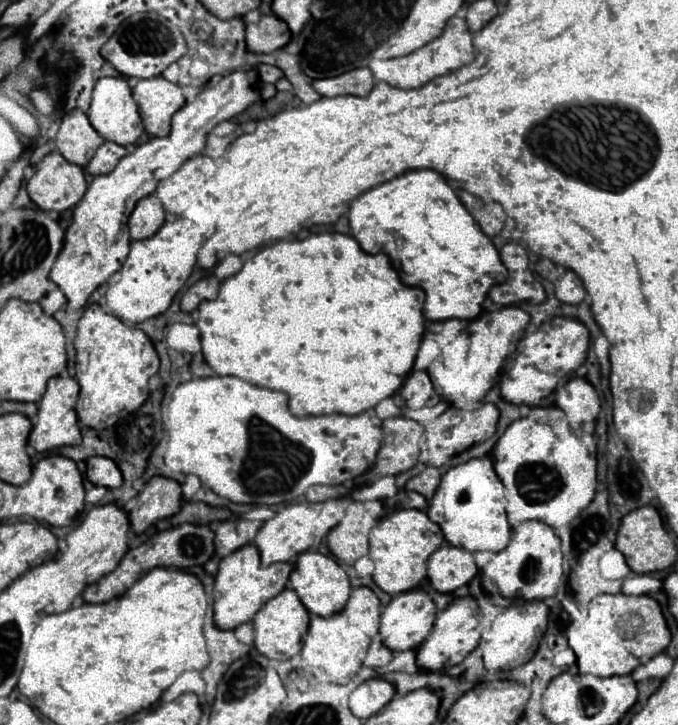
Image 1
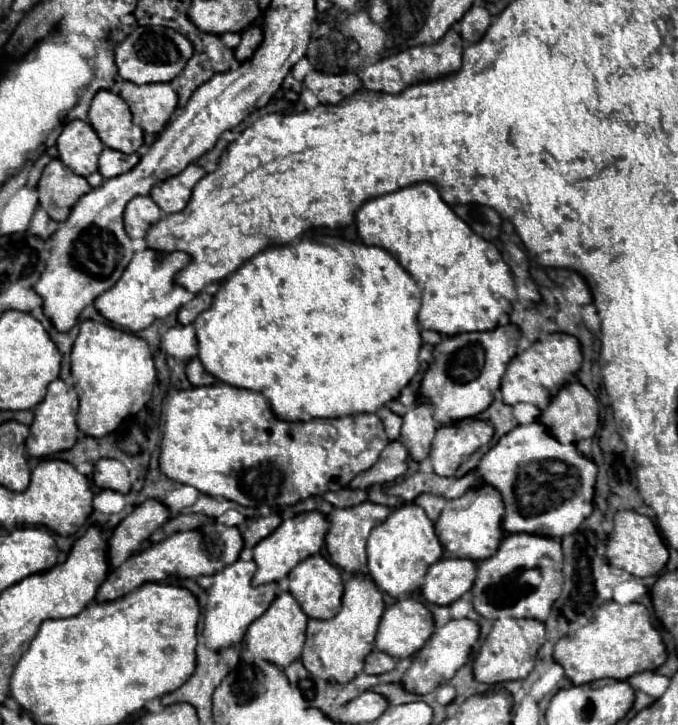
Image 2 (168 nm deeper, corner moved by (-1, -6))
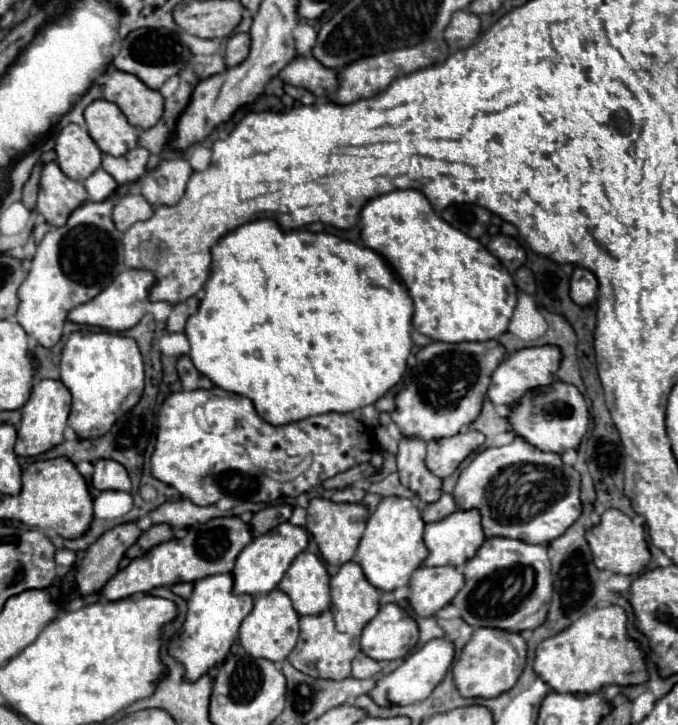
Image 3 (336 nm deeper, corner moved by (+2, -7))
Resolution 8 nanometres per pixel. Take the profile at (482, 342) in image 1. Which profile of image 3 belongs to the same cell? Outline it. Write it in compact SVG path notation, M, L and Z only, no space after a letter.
M495 339L485 343L431 341L417 353L417 365L397 393L397 409L391 413L391 419L403 435L417 435L425 441L459 433L481 413L491 375L503 357L505 347Z

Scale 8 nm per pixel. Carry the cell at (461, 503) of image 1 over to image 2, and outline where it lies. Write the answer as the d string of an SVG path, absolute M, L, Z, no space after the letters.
M490 486L470 488L464 496L450 500L434 524L438 540L444 546L444 556L468 558L474 562L490 558L496 552L496 546L500 544L500 538L502 538L502 530L500 530L502 512L504 512L502 502L496 490Z

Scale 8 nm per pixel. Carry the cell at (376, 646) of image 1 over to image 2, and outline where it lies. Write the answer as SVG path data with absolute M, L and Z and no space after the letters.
M370 652L364 660L364 674L384 674L394 668L394 660L382 652Z

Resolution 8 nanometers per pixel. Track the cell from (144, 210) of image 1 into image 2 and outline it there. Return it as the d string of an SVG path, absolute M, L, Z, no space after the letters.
M136 196L126 204L124 230L130 238L146 238L146 230L162 216L164 212L152 202L150 196Z

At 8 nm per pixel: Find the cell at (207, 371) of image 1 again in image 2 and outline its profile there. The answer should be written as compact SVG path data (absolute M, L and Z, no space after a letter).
M192 358L192 360L186 364L186 378L188 378L188 382L190 382L192 386L210 386L210 384L216 382L210 374L206 374L206 372L202 370L198 358Z

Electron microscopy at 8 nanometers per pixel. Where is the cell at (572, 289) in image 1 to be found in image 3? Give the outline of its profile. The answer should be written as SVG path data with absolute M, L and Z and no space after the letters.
M577 267L571 275L569 295L581 307L591 305L597 297L597 279L595 279L595 275L591 271L583 269L583 267Z

